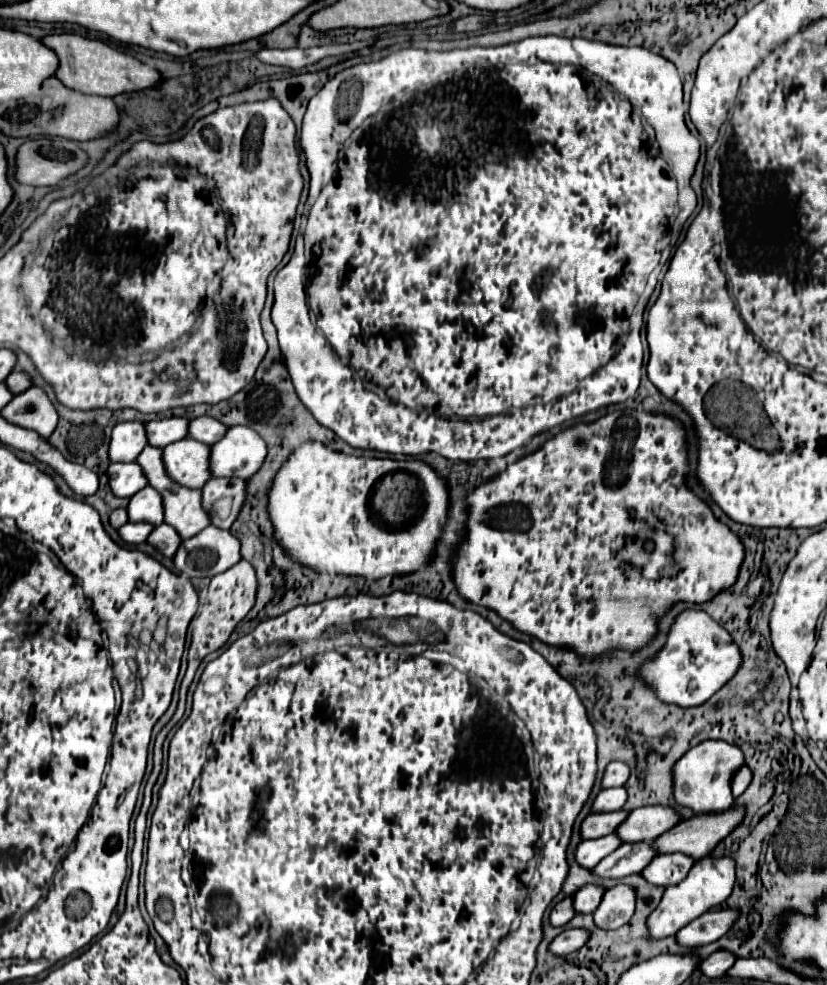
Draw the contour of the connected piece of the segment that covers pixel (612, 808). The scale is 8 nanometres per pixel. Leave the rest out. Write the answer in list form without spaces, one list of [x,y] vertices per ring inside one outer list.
[[[607,788],[607,790],[601,790],[597,794],[597,798],[593,800],[591,812],[617,812],[617,810],[623,808],[625,800],[627,800],[625,788]]]

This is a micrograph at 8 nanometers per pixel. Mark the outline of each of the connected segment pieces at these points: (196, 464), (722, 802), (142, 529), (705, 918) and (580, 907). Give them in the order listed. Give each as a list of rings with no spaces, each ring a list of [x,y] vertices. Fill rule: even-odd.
[[[183,438],[163,448],[163,466],[167,476],[185,488],[199,490],[207,478],[211,478],[207,470],[207,450],[201,442],[193,438]]]
[[[705,740],[697,746],[689,748],[687,754],[683,754],[673,764],[673,796],[679,806],[691,808],[693,814],[719,814],[723,810],[729,810],[733,806],[733,794],[731,794],[731,774],[743,766],[743,752],[727,744],[723,740]]]
[[[127,522],[125,526],[121,526],[119,528],[119,536],[121,536],[121,540],[123,542],[127,542],[127,544],[141,544],[141,542],[145,542],[147,540],[147,534],[151,532],[153,528],[151,526],[147,526],[147,524],[131,524],[131,522]]]
[[[729,908],[705,912],[703,916],[683,926],[675,934],[675,940],[681,948],[687,948],[687,950],[711,944],[731,928],[731,922],[735,922],[735,918],[737,918],[737,910],[729,910]]]
[[[583,886],[575,896],[573,896],[573,910],[575,914],[593,914],[595,906],[599,906],[603,896],[603,888],[599,886]]]

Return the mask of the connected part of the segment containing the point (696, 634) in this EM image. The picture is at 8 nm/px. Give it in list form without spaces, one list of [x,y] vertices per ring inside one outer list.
[[[683,610],[673,620],[665,646],[647,658],[637,674],[661,702],[689,708],[709,700],[735,674],[739,662],[739,648],[723,626],[703,610]]]

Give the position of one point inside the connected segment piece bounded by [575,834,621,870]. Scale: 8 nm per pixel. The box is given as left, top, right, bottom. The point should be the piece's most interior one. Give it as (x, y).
(589, 852)

